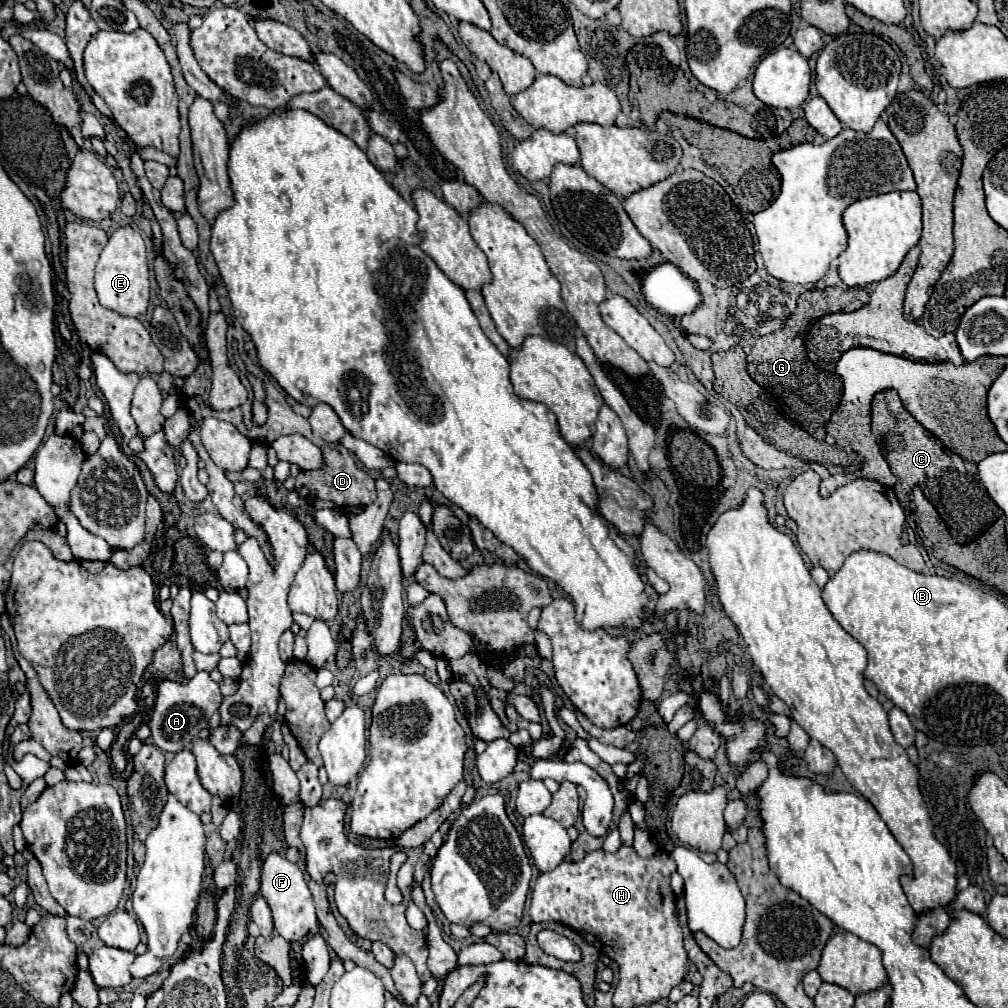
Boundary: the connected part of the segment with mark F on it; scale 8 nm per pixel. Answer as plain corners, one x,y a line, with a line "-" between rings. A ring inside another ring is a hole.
271,852
261,866
261,894
273,912
275,930
285,940
289,940
289,942
301,940
303,936
307,936
311,932
313,926
315,926
315,930
319,928
317,916
315,916
315,906
313,906
307,882
303,878
303,872
299,870
297,864
289,862
285,856
281,856
277,852

